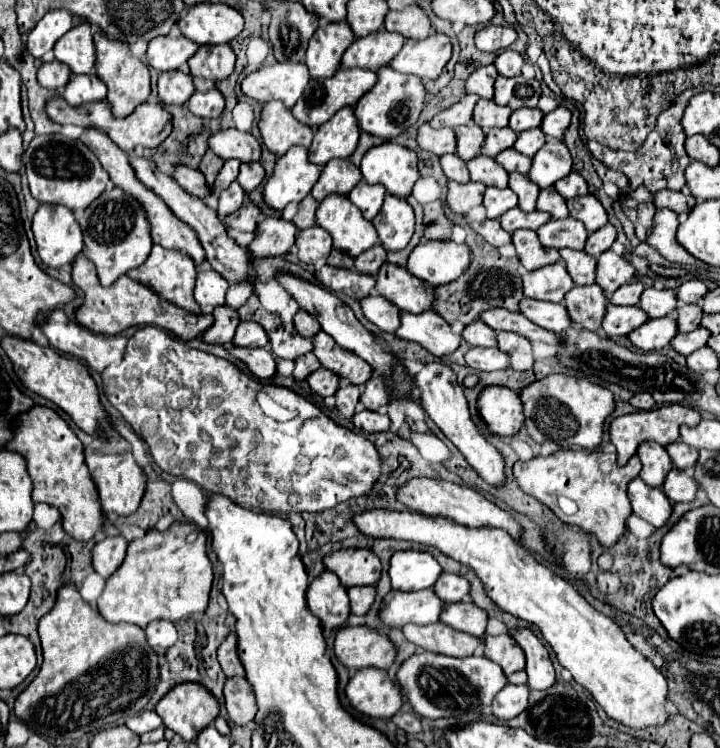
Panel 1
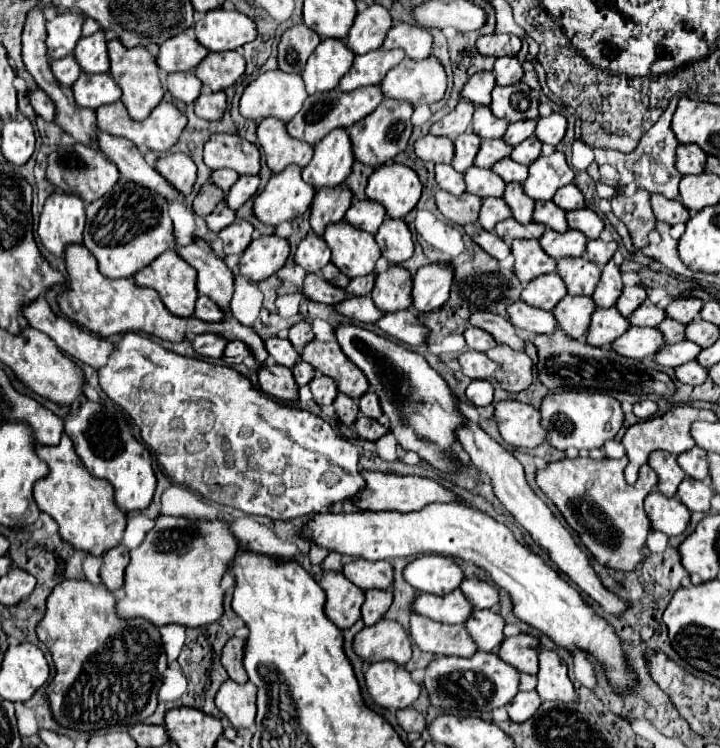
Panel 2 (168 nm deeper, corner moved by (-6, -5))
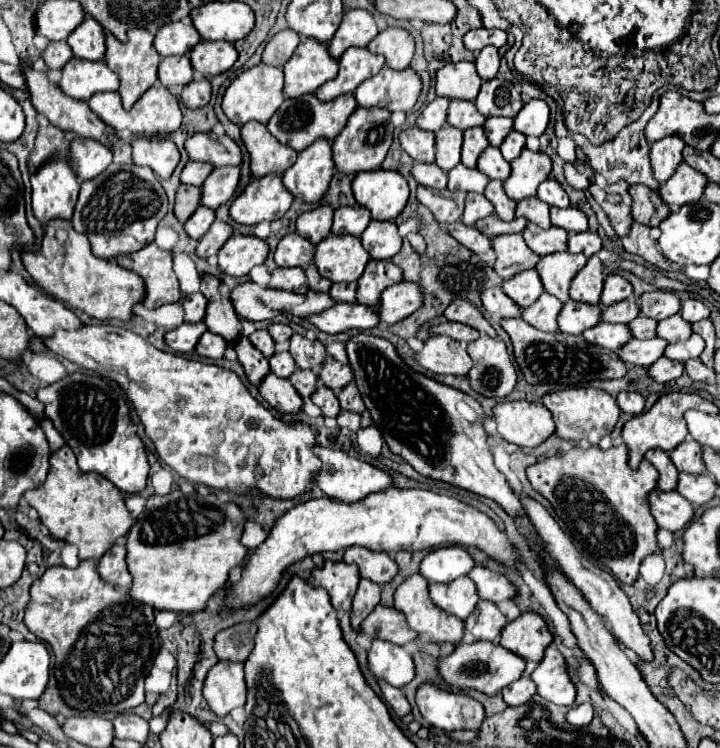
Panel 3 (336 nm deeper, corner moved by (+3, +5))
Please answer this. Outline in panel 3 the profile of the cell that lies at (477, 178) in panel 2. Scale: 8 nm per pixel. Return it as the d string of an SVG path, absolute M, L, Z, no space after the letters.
M456 165L452 171L448 171L448 189L456 191L474 191L474 193L484 193L486 185L490 183L490 177L486 177L478 169L466 169L466 165Z

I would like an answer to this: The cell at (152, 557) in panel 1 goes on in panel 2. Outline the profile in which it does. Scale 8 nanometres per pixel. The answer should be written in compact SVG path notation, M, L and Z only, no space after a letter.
M159 515L155 519L155 527L147 533L145 541L131 551L131 563L125 571L125 587L123 587L125 597L117 601L119 617L151 619L151 623L155 623L157 627L169 623L179 623L185 627L201 627L215 623L223 615L225 591L221 591L221 579L227 567L233 563L237 551L239 551L239 541L231 533L227 521Z

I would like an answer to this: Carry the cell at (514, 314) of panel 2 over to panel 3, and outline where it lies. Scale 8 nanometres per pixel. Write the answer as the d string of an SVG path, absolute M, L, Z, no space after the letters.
M500 287L496 289L486 289L486 293L482 293L482 305L488 313L498 315L498 317L520 317L522 315L522 307L514 305L514 301L510 301L510 297L506 297L506 293L502 293Z

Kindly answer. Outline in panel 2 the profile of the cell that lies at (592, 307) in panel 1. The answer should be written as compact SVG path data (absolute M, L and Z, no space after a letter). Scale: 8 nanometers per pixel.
M565 295L565 299L553 309L553 315L565 335L569 335L571 339L581 339L583 331L587 331L587 323L591 321L591 311L595 311L591 297L575 299L571 295Z

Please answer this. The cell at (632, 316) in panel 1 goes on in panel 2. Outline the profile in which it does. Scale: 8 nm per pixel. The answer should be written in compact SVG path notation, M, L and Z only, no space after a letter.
M615 307L595 309L583 341L593 347L603 347L603 345L609 345L613 339L617 339L619 335L623 335L627 329L629 329L627 319L619 315Z

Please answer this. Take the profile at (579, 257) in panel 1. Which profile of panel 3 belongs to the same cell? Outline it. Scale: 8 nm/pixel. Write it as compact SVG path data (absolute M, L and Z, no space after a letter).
M552 253L538 261L536 271L540 273L540 279L544 283L544 289L558 297L560 301L568 301L568 289L570 281L574 279L574 273L586 265L586 257L582 253Z

